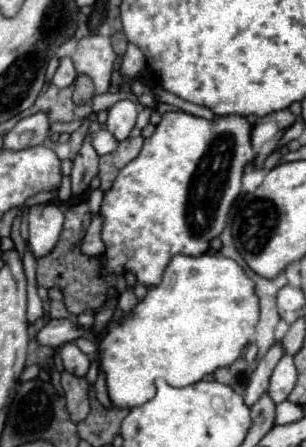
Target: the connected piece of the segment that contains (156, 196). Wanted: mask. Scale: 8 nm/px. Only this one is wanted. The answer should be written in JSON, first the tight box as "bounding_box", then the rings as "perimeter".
{"bounding_box":[100,112,254,286],"perimeter":[[[168,112],[156,126],[156,132],[144,140],[140,154],[126,164],[114,180],[110,192],[102,200],[100,214],[104,216],[102,240],[106,244],[106,272],[134,272],[136,280],[146,286],[156,286],[172,256],[200,256],[208,250],[208,242],[216,238],[228,218],[228,208],[240,194],[240,178],[246,162],[254,158],[250,146],[250,130],[242,116],[216,116],[214,120],[198,118],[184,112]]]}

